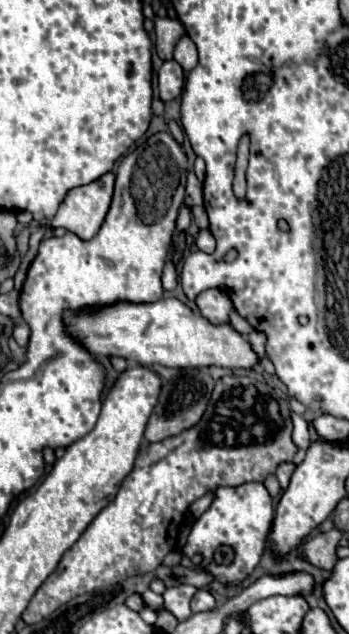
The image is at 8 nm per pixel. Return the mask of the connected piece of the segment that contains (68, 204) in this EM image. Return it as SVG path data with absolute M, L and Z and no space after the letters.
M106 172L98 180L68 190L52 220L52 228L66 228L82 240L90 240L102 226L110 208L114 174Z

